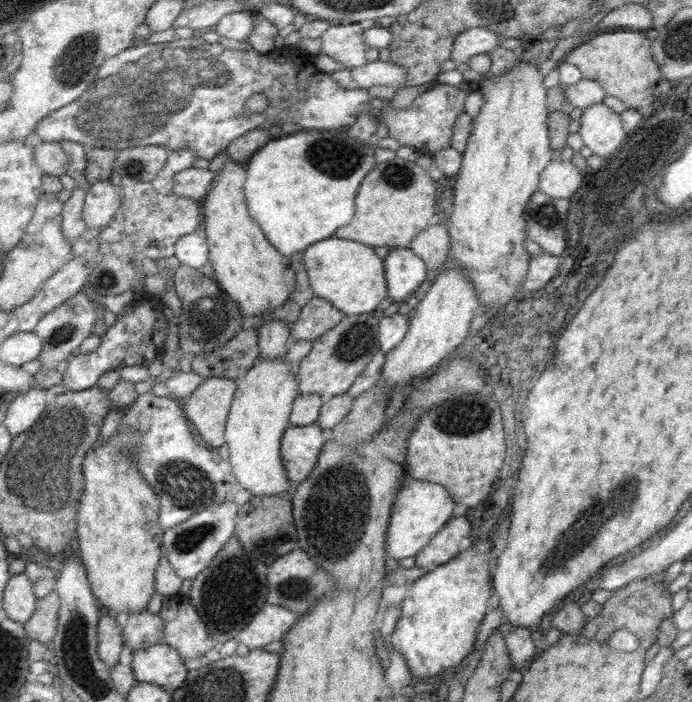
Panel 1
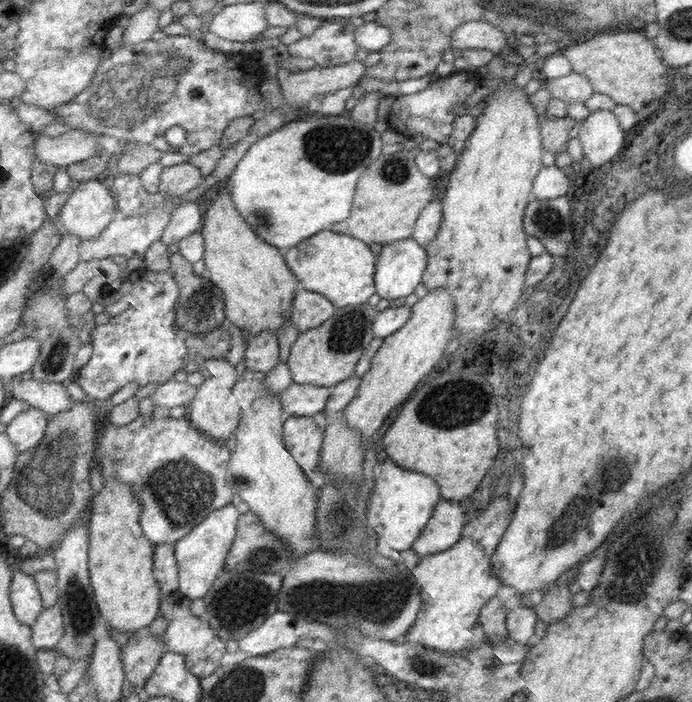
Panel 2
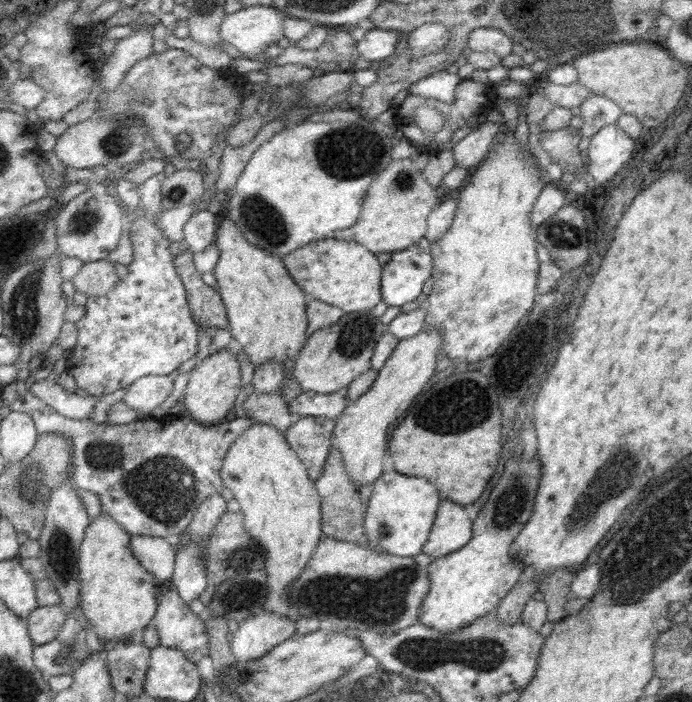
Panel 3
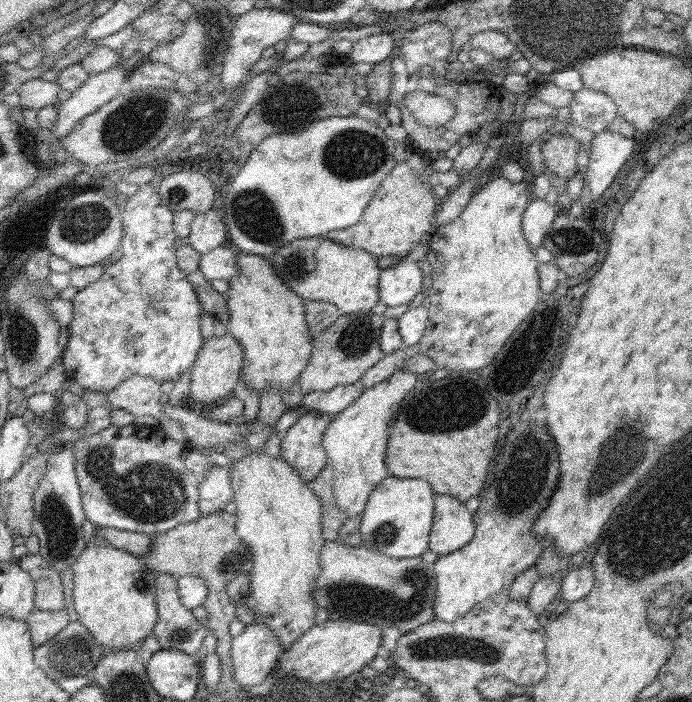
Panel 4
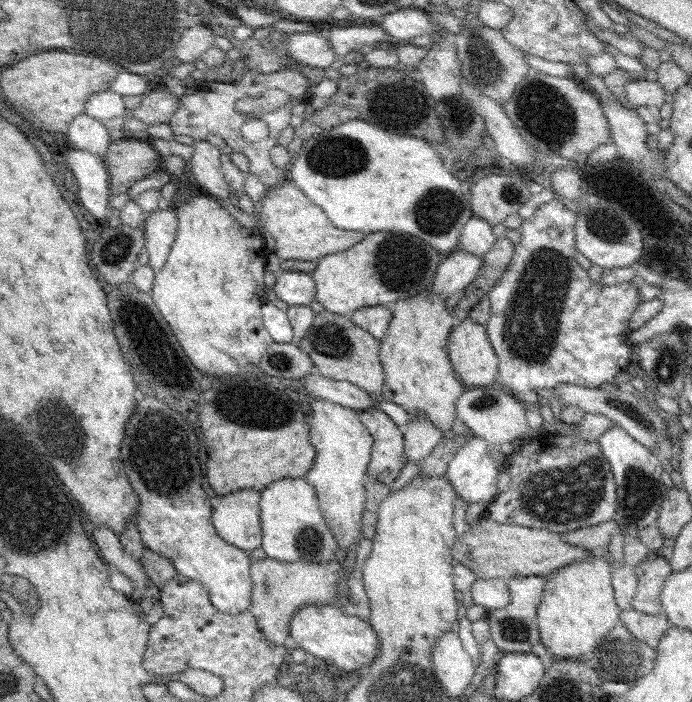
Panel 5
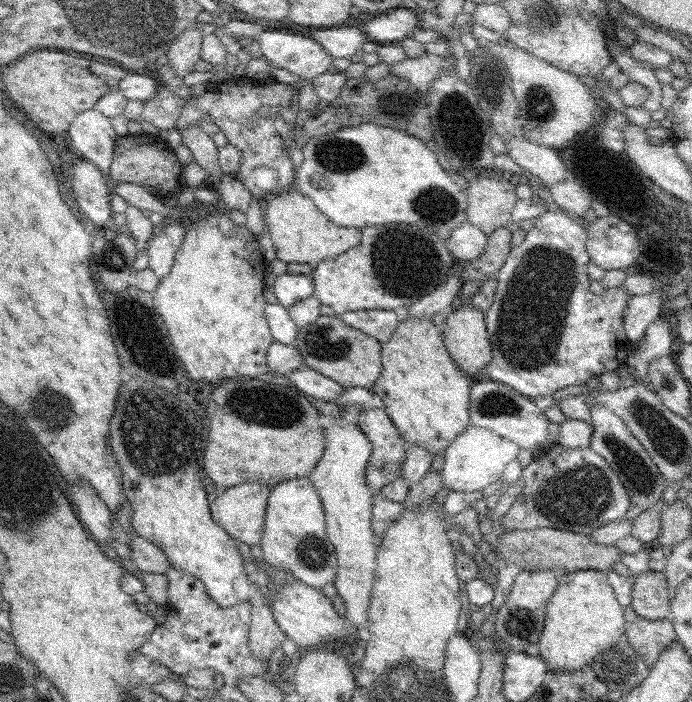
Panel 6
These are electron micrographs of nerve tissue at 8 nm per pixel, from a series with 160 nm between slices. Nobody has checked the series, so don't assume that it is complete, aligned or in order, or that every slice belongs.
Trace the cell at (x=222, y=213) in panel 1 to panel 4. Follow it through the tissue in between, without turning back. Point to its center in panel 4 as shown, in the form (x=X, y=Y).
(x=266, y=317)

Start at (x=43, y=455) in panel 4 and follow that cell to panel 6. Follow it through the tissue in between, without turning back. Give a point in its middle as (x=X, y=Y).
(x=676, y=519)

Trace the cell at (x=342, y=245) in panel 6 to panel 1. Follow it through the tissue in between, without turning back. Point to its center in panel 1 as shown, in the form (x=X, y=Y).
(x=393, y=204)

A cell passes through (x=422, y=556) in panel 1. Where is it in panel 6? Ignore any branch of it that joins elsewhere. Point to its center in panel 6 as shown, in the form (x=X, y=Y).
(x=241, y=511)

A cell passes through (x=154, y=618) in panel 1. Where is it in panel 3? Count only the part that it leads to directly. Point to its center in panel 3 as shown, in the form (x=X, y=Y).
(x=127, y=663)

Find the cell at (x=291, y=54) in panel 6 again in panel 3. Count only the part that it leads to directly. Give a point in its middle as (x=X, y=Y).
(x=378, y=45)

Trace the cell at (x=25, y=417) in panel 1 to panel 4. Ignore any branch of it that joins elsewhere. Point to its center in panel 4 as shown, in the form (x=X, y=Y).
(x=6, y=455)

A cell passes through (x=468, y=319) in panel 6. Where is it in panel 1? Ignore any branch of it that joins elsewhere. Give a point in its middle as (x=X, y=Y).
(x=206, y=409)

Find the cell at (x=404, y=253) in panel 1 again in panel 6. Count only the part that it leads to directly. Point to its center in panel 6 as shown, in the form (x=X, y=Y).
(x=289, y=289)

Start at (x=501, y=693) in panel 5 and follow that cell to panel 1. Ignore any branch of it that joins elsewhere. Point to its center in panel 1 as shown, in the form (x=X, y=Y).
(x=160, y=666)

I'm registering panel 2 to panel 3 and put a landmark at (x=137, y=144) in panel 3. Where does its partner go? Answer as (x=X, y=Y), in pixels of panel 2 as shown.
(x=131, y=138)

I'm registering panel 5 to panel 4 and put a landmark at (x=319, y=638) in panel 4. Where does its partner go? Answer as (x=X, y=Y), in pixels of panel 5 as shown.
(x=372, y=638)

